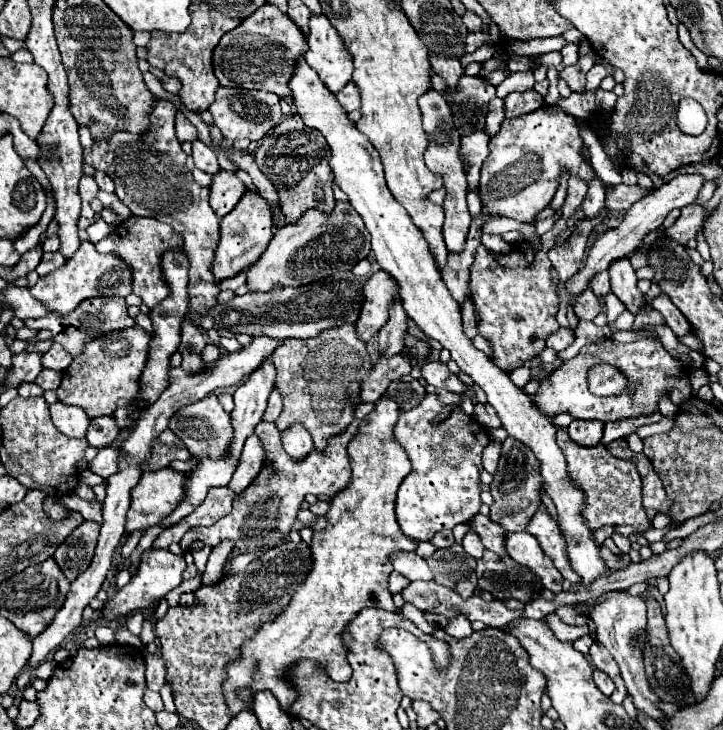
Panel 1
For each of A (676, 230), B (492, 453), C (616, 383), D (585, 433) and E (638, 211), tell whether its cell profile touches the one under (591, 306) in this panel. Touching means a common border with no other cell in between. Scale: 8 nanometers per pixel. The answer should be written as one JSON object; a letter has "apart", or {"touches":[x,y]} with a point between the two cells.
{"A":"apart","B":"apart","C":"apart","D":"apart","E":{"touches":[574,303]}}

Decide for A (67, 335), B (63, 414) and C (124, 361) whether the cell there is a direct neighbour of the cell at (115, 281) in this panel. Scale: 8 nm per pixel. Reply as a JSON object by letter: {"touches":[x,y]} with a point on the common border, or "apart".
{"A":{"touches":[84,301]},"B":"apart","C":"apart"}

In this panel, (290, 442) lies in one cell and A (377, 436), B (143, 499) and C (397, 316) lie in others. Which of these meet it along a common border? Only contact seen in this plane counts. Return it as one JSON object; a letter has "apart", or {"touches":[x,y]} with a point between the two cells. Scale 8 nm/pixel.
{"A":"apart","B":"apart","C":"apart"}

